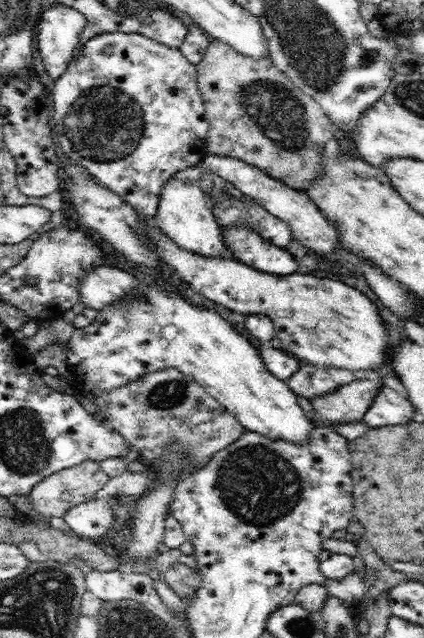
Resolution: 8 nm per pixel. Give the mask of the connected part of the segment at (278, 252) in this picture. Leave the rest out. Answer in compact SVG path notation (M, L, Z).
M220 224L220 228L222 228L222 236L223 236L225 245L226 245L227 247L229 247L229 249L231 249L231 254L234 256L234 259L235 259L235 260L239 260L241 263L245 263L246 265L252 266L253 268L259 269L260 271L269 272L269 273L271 273L271 274L276 274L277 276L287 276L287 275L293 274L293 272L297 272L297 269L298 269L298 267L299 267L299 266L298 266L298 260L296 260L296 259L293 257L293 255L291 255L291 253L289 253L289 252L287 251L286 248L277 247L277 246L275 246L275 244L272 244L272 243L269 242L269 241L265 241L265 240L263 239L263 237L261 237L261 236L259 235L259 233L257 233L257 232L255 232L255 231L251 231L251 229L247 229L247 227L228 227L228 228L223 228L223 227L221 227L221 224Z

